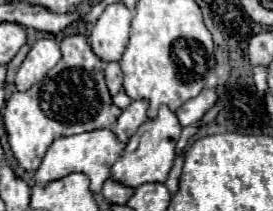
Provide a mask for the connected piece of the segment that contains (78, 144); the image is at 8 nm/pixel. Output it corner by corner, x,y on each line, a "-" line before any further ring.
97,130
97,132
85,132
85,134
77,134
77,136
65,136
65,138
57,138
47,154
43,156
35,176
33,176
33,186
47,186
53,180
65,178
73,172
83,172
89,178
89,188
91,194
99,194
103,188
103,182
109,178
109,164
113,164
113,160
117,160
117,152
121,152
125,144
121,144
117,140
117,136
113,136
111,130

